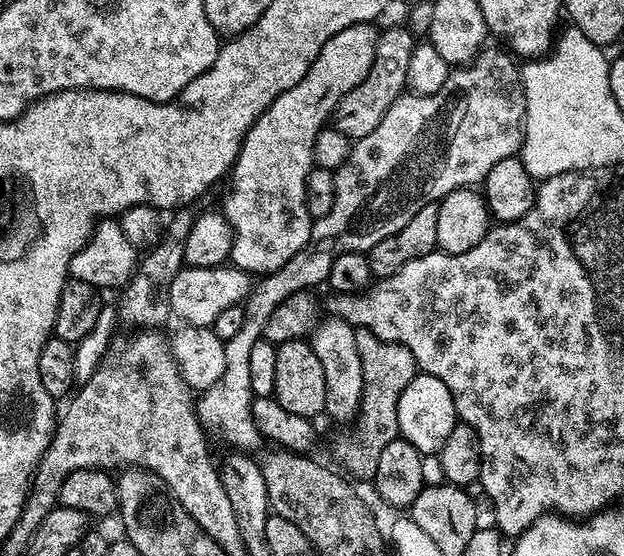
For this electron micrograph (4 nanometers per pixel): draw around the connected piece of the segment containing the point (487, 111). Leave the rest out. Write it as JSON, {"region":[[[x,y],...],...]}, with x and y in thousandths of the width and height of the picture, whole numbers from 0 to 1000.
{"region":[[[772,86],[764,92],[756,106],[750,112],[734,117],[731,122],[721,124],[716,144],[710,144],[710,155],[700,165],[689,169],[665,169],[660,165],[646,165],[627,187],[627,194],[620,194],[620,201],[614,209],[614,216],[607,216],[607,223],[601,223],[601,230],[595,230],[595,237],[588,237],[588,245],[571,250],[559,264],[559,279],[556,281],[546,300],[537,308],[534,315],[535,331],[535,360],[530,367],[530,378],[524,381],[524,388],[506,394],[498,410],[498,424],[495,437],[479,453],[473,453],[473,460],[466,460],[466,468],[460,468],[460,475],[454,475],[454,482],[447,482],[441,489],[413,498],[404,509],[402,520],[389,545],[393,567],[389,568],[389,583],[383,588],[383,597],[377,597],[377,604],[359,610],[361,619],[361,653],[354,664],[351,683],[345,683],[341,691],[314,718],[313,739],[317,757],[322,759],[322,772],[330,782],[349,788],[354,795],[362,795],[367,806],[380,813],[405,813],[412,800],[421,795],[418,779],[413,777],[410,763],[405,761],[405,734],[402,728],[402,674],[396,662],[396,640],[402,640],[402,626],[412,615],[420,613],[425,599],[425,585],[428,574],[434,568],[434,561],[441,558],[447,545],[460,540],[468,529],[481,529],[494,523],[495,514],[508,514],[522,505],[527,496],[527,484],[534,473],[535,457],[554,457],[556,453],[588,453],[601,439],[607,439],[607,432],[614,432],[614,424],[627,424],[627,417],[639,417],[639,410],[646,410],[646,403],[652,403],[652,396],[663,392],[671,381],[671,374],[684,374],[715,356],[726,342],[740,338],[758,338],[766,331],[776,329],[780,309],[787,309],[787,302],[793,302],[793,295],[800,295],[800,288],[813,288],[824,282],[833,272],[835,250],[841,245],[841,160],[835,149],[835,128],[830,113],[825,110],[821,95],[803,90],[784,90],[785,86]]]}

